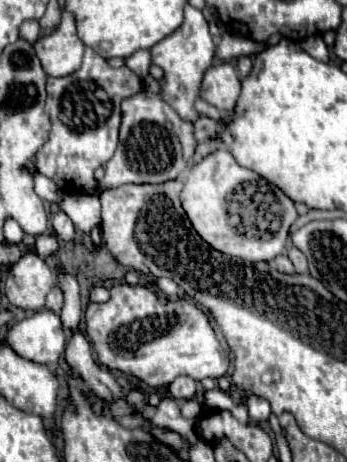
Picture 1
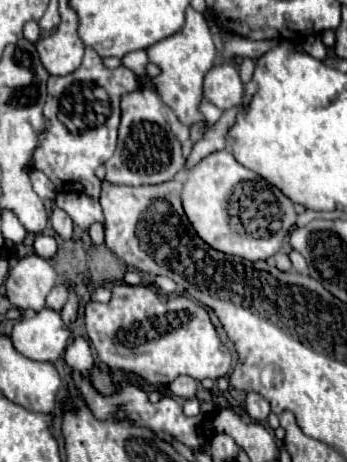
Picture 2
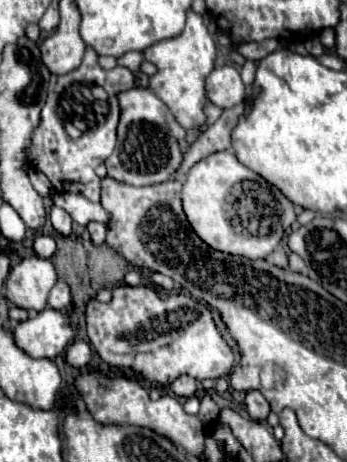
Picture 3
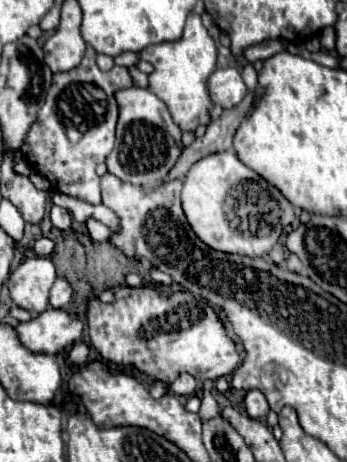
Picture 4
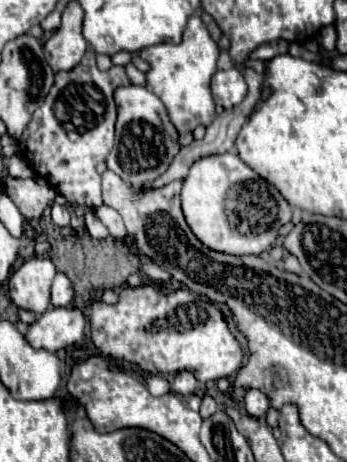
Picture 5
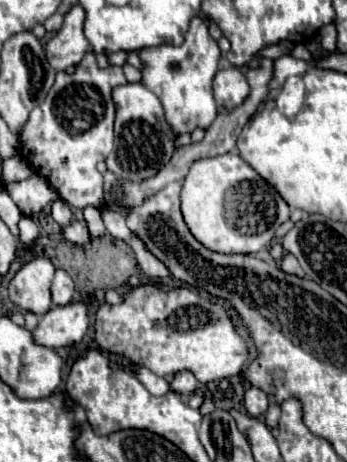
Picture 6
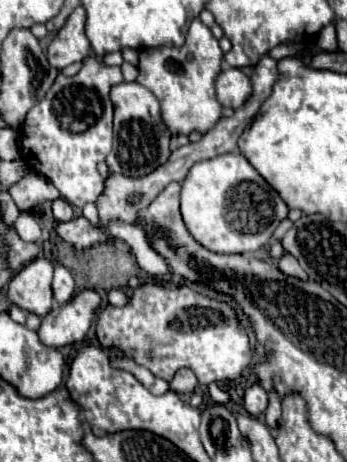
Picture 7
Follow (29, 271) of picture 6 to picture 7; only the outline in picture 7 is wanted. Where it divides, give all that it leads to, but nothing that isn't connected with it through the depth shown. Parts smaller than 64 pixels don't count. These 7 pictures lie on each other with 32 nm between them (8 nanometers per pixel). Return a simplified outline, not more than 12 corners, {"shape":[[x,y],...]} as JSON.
{"shape":[[38,256],[8,284],[18,308],[44,316],[52,310],[48,258]]}

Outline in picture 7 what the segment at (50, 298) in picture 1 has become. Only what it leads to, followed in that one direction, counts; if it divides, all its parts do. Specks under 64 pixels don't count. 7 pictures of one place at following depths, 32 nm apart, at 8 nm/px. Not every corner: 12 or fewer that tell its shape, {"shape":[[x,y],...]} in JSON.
{"shape":[[64,266],[54,270],[52,292],[56,304],[74,296],[74,280]]}

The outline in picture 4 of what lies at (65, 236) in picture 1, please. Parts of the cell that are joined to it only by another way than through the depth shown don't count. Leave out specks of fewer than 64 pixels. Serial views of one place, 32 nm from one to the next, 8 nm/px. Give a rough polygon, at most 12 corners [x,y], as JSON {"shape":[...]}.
{"shape":[[52,206],[52,224],[70,230],[72,216],[60,206]]}

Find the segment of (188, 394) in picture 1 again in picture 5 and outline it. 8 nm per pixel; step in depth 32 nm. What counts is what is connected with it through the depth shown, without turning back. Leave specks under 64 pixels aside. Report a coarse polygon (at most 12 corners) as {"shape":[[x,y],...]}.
{"shape":[[180,372],[170,390],[190,396],[198,388],[198,380],[190,372]]}

